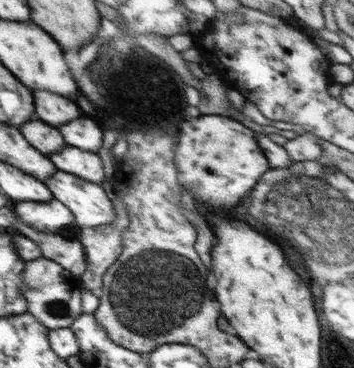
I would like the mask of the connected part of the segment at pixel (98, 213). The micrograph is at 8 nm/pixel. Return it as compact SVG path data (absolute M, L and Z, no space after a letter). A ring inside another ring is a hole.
M59 169L44 183L52 195L71 210L80 227L101 226L116 218L113 203L100 184Z

